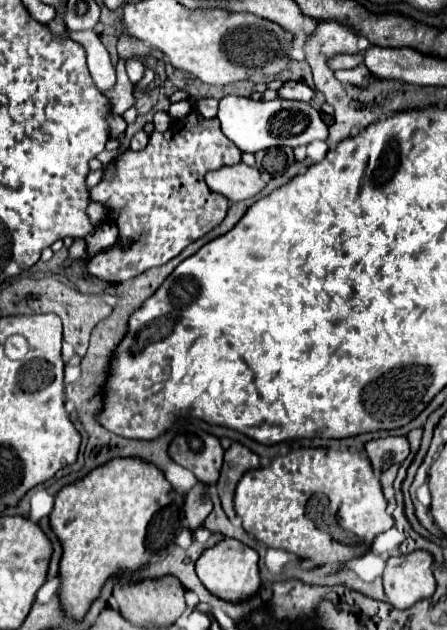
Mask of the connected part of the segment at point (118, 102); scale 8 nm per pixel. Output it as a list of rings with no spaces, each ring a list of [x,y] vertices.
[[[120,58],[118,64],[116,64],[116,76],[118,76],[118,82],[114,86],[114,90],[106,92],[106,98],[110,100],[112,104],[112,112],[114,114],[124,114],[132,104],[134,104],[134,96],[132,96],[132,82],[128,80],[126,76],[126,68],[124,68],[126,60]]]

